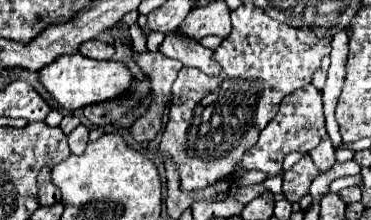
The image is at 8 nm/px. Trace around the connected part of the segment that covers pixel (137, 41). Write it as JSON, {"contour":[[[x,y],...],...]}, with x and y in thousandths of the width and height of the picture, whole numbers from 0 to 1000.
{"contour":[[[369,105],[348,127],[348,150],[356,173],[356,205],[364,232],[369,241],[385,241],[396,232],[396,168],[385,155],[380,123]]]}

